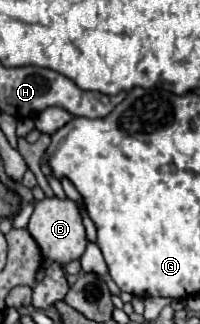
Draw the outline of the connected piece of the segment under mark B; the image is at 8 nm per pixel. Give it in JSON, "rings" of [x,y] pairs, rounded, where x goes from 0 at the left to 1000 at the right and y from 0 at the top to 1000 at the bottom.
{"rings":[[[230,605],[220,617],[180,623],[170,636],[170,660],[150,667],[140,685],[140,710],[170,728],[170,741],[190,747],[230,815],[250,809],[290,809],[290,815],[330,815],[350,802],[390,802],[420,772],[430,772],[430,716],[420,716],[420,691],[410,691],[410,642],[420,630],[390,630],[350,611],[290,611],[290,605]]]}

